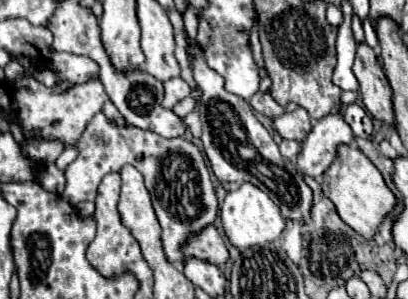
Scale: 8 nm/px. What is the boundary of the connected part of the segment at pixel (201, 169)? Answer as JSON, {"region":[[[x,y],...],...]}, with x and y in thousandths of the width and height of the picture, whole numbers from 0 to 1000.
{"region":[[[243,371],[213,411],[208,438],[179,492],[194,505],[194,518],[159,565],[164,612],[154,666],[164,666],[164,679],[174,686],[189,686],[199,672],[233,672],[238,625],[262,579],[292,572],[301,552],[326,552],[350,579],[355,625],[370,645],[375,699],[400,766],[400,833],[409,873],[444,886],[453,873],[444,833],[458,819],[458,793],[527,746],[532,659],[517,612],[507,532],[478,478],[444,458],[400,465],[370,438],[336,431],[326,418],[287,418],[267,405],[252,371]]]}

